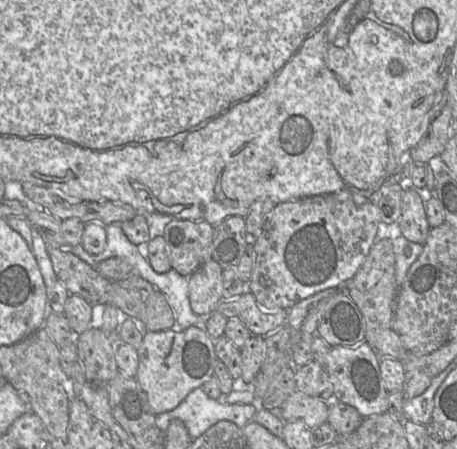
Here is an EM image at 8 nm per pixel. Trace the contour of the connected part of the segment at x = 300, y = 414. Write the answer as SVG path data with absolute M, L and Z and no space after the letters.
M294 391L278 409L283 421L300 420L313 429L328 419L328 401Z

